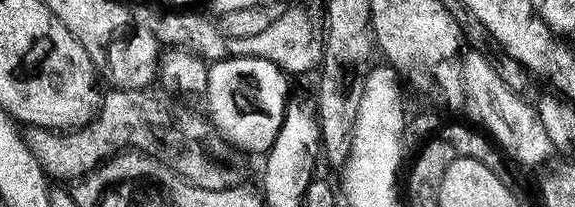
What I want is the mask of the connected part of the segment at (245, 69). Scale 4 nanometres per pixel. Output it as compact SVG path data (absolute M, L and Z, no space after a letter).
M230 59L217 61L208 70L209 91L206 102L216 116L220 137L229 146L237 145L248 153L271 153L284 126L290 92L289 74L266 59Z

